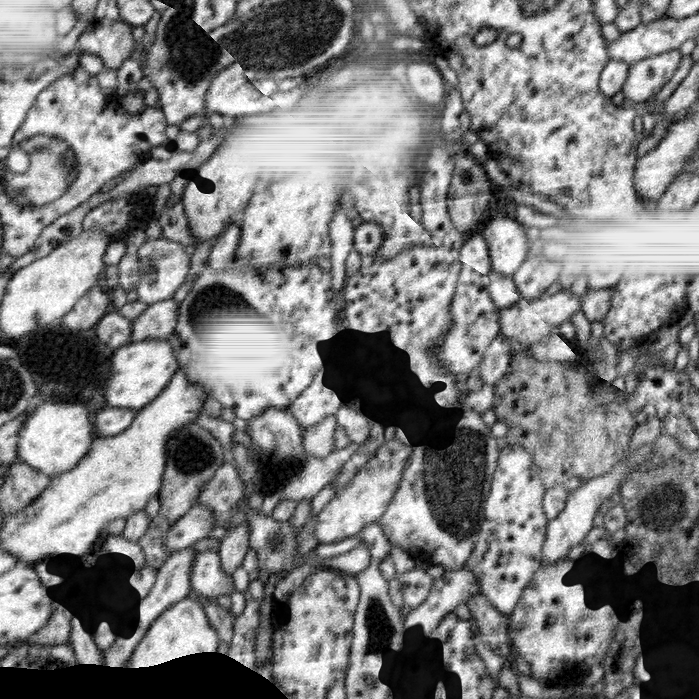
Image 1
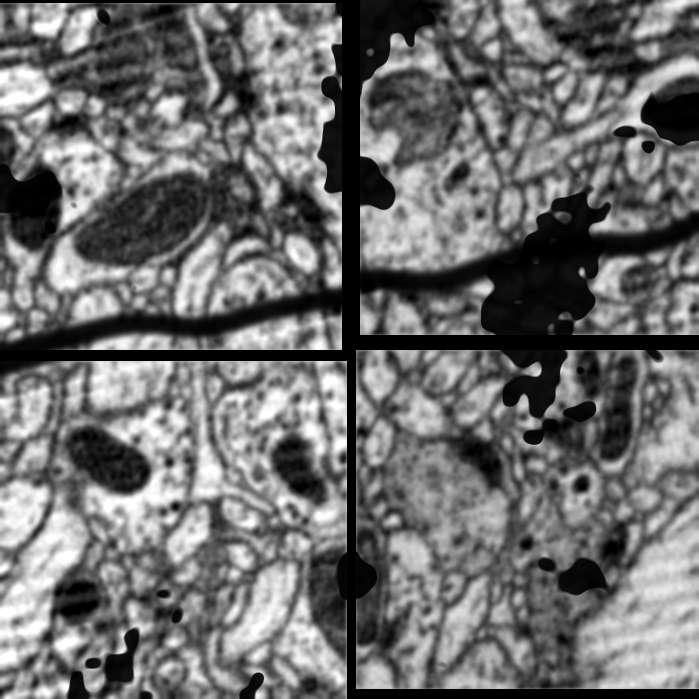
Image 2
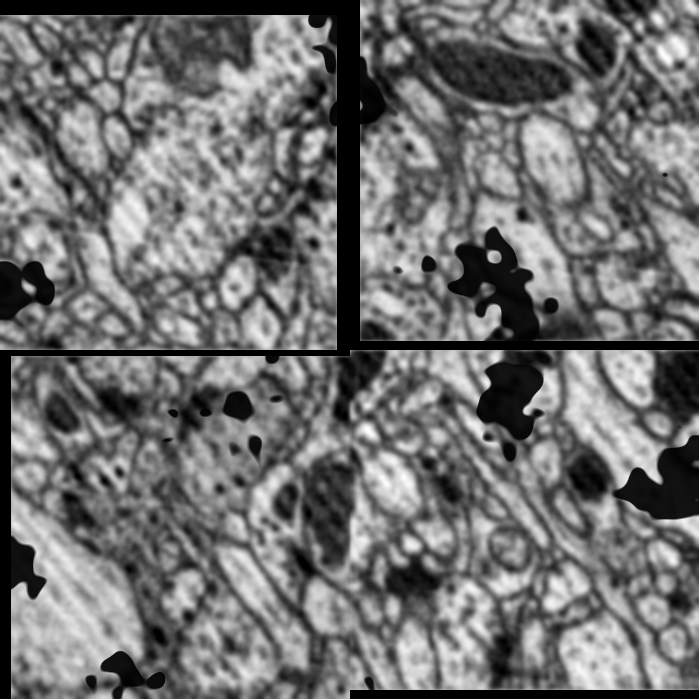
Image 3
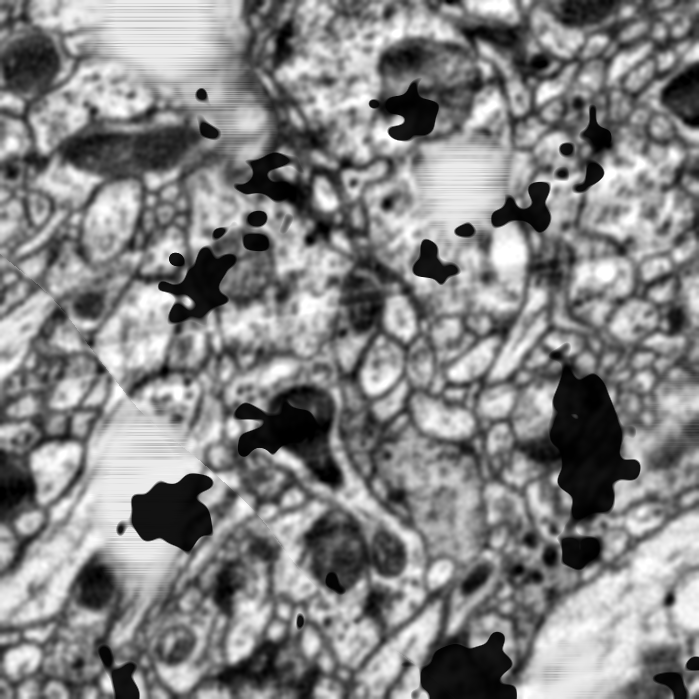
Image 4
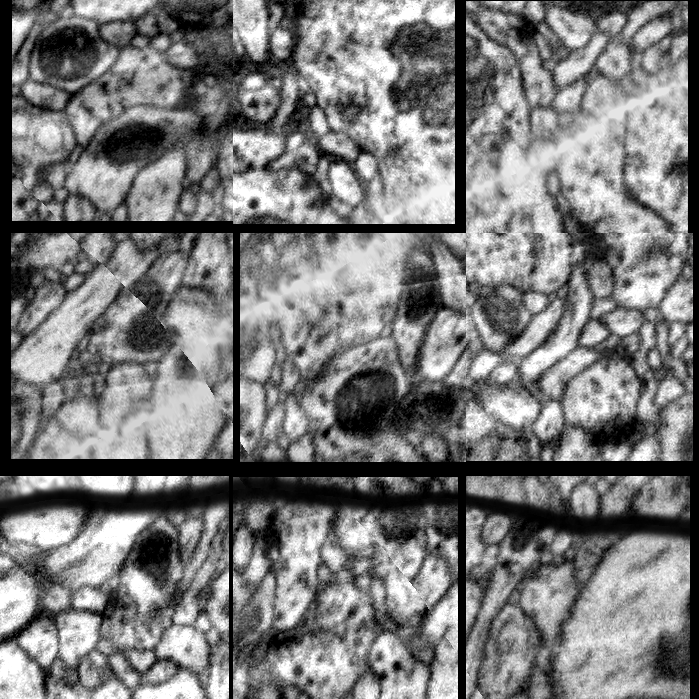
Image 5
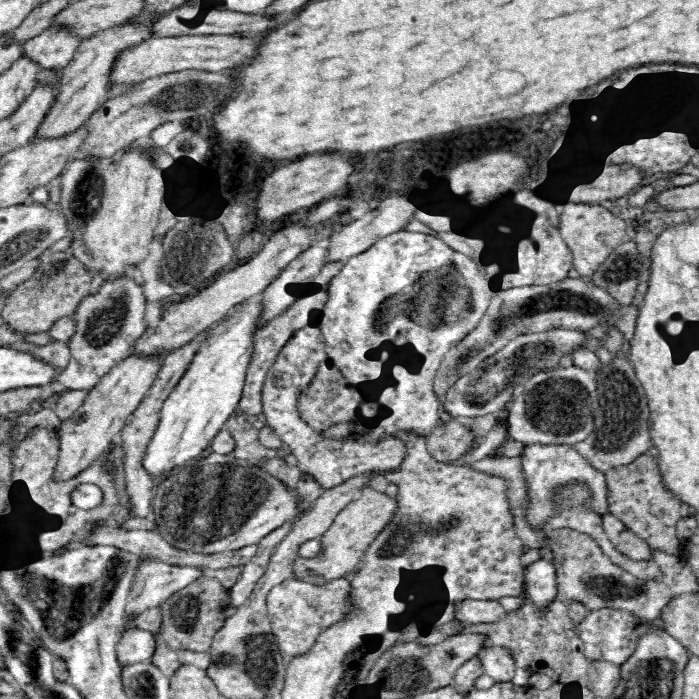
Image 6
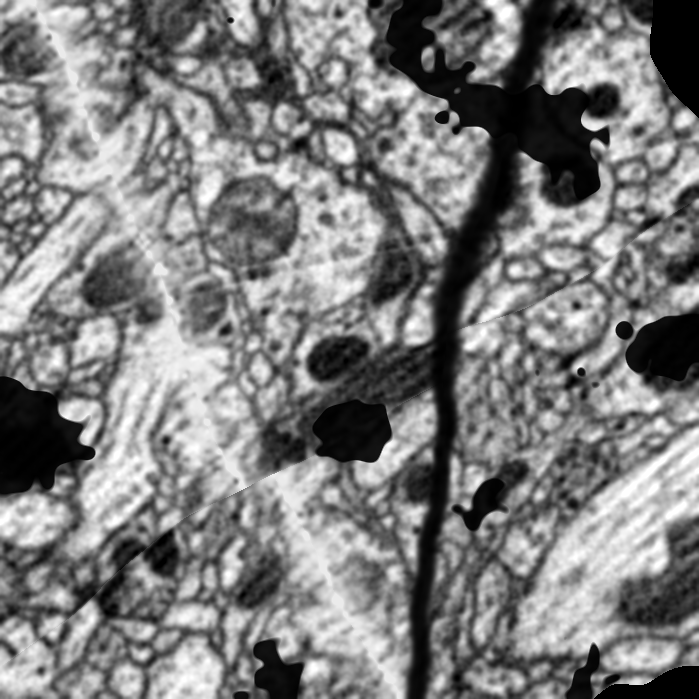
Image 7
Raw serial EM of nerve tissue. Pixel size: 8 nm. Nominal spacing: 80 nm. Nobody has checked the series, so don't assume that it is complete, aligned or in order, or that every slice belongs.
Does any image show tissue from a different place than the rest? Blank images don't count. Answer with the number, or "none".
6

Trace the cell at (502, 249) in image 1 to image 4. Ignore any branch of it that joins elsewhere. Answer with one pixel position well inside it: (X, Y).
(401, 317)

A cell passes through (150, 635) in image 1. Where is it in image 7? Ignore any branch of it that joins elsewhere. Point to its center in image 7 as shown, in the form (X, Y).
(182, 688)

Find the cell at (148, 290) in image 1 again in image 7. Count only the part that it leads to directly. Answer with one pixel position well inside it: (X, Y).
(98, 338)

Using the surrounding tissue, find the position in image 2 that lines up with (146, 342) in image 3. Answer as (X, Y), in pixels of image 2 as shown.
(496, 372)

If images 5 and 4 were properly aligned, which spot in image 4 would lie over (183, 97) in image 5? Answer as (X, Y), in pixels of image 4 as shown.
(147, 111)

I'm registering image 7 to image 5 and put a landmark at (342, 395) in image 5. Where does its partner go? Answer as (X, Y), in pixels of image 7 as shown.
(310, 355)

